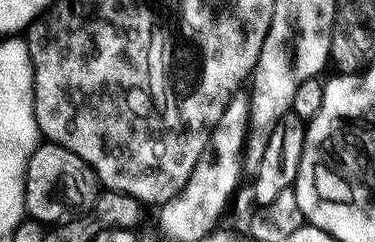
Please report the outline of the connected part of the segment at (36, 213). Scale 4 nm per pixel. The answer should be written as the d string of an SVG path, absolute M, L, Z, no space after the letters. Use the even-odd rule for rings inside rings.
M44 143L34 153L26 172L26 211L35 221L65 223L75 215L93 210L100 196L100 182L94 169L63 145Z

